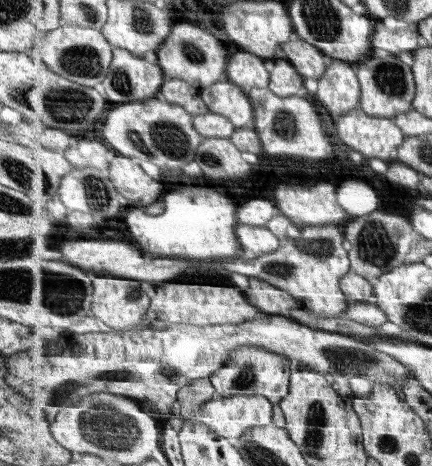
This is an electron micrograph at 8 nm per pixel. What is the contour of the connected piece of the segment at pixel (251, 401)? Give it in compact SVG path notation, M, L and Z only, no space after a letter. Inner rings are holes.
M263 395L215 396L193 420L207 424L213 432L232 441L250 430L273 424L273 403Z

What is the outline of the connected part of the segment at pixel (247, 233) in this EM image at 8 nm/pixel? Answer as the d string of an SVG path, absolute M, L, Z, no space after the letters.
M239 223L236 232L243 248L253 252L257 257L277 252L280 248L281 240L261 223L249 225Z

